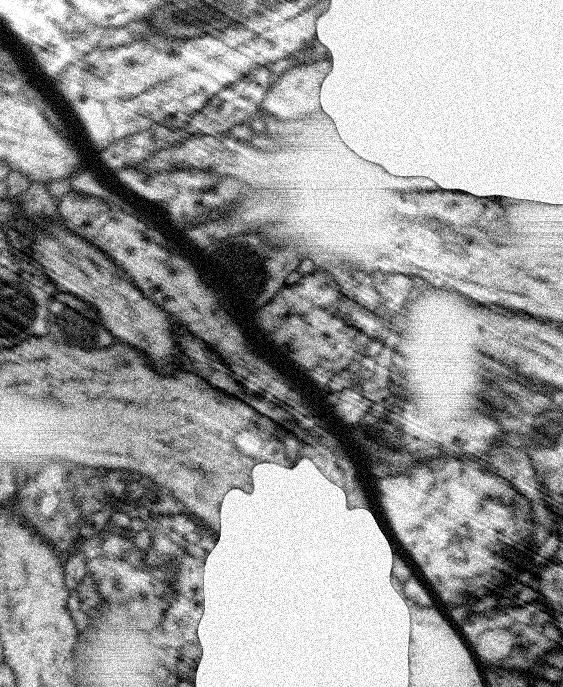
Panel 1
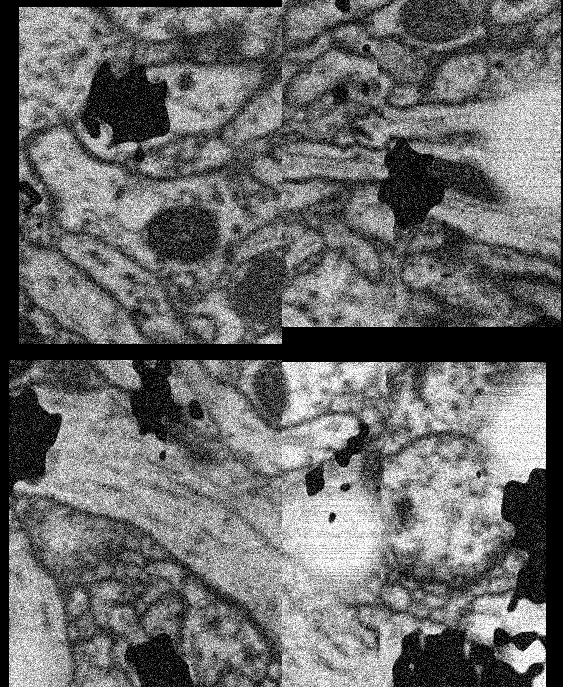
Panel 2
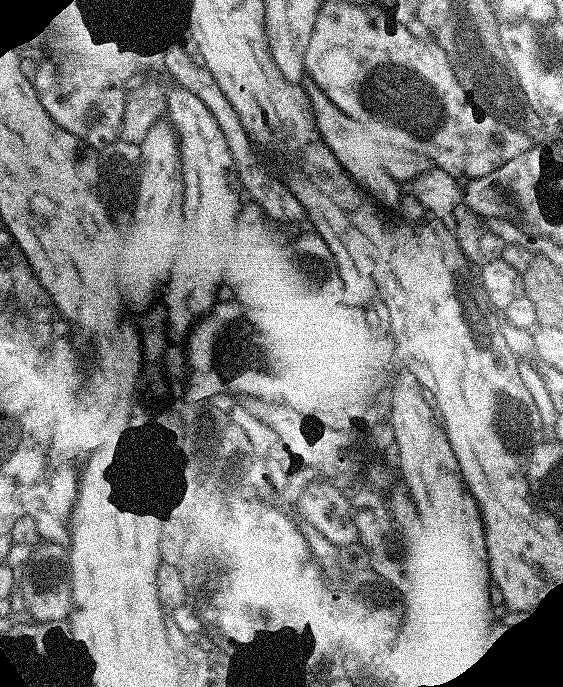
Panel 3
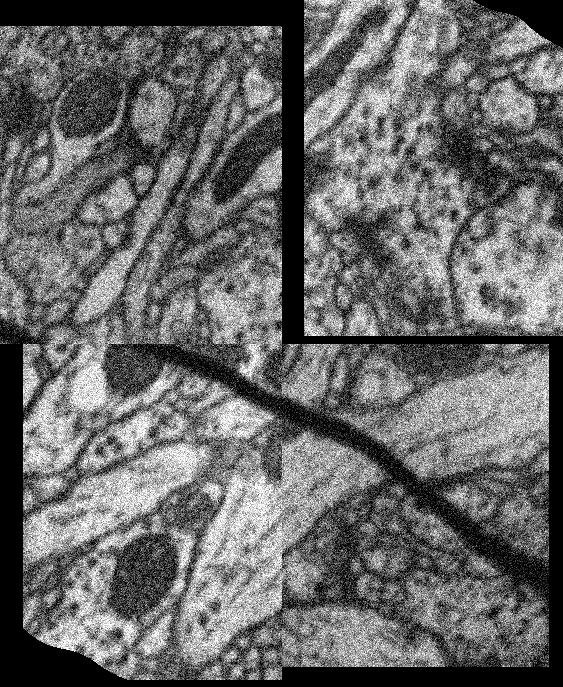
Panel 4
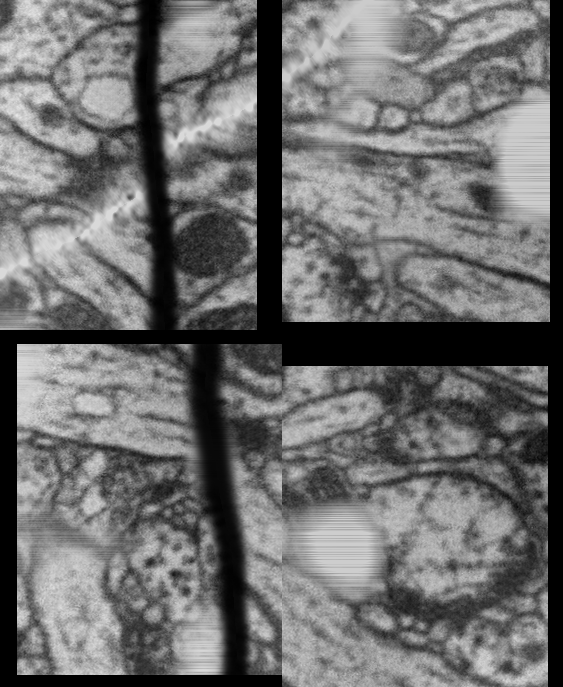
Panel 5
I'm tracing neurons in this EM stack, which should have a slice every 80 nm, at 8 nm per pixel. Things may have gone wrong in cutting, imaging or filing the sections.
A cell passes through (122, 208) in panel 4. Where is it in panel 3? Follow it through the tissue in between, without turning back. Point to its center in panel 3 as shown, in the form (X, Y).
(505, 285)

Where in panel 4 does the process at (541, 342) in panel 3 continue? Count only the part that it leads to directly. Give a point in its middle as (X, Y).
(152, 109)

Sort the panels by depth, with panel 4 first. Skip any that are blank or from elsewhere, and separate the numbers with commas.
4, 2, 1, 5, 3

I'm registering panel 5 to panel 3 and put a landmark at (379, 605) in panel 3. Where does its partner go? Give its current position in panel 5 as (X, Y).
(538, 461)

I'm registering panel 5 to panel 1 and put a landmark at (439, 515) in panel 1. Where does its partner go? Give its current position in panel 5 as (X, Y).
(434, 521)

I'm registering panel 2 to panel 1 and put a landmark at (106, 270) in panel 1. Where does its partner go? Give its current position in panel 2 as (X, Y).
(105, 315)

